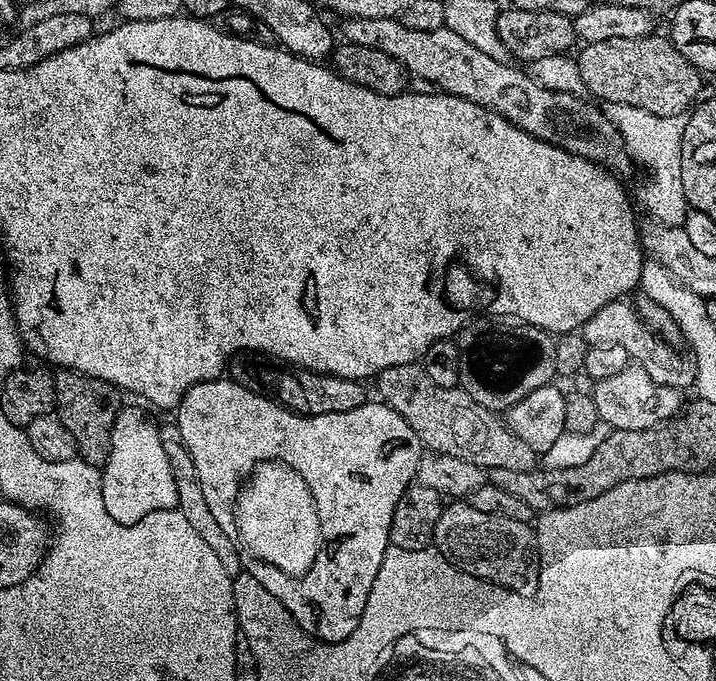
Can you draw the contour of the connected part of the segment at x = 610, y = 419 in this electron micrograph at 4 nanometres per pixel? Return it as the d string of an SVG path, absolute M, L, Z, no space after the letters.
M632 362L626 370L610 378L602 378L591 385L590 395L598 406L600 424L612 430L646 430L675 416L682 407L681 393L670 386L662 386L646 374L639 364Z

